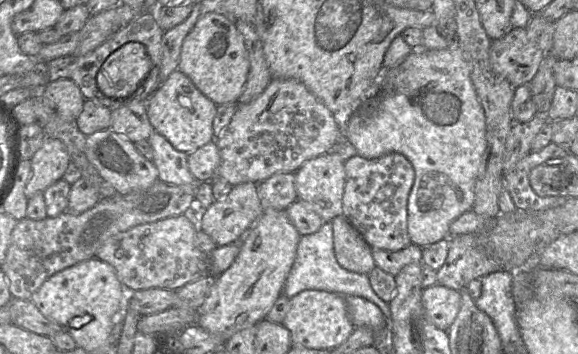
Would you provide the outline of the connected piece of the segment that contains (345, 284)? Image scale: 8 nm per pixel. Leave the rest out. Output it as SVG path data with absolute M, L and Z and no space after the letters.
M325 222L321 228L309 235L301 236L300 241L297 247L297 253L295 257L295 262L287 276L285 281L283 292L285 296L289 299L293 298L296 294L304 291L304 290L322 290L328 291L331 293L335 293L341 296L358 296L362 297L375 305L377 305L382 312L384 313L385 317L388 320L389 326L389 304L383 301L372 289L368 275L351 272L343 268L336 260L335 253L334 253L334 241L333 241L333 228L331 222Z

